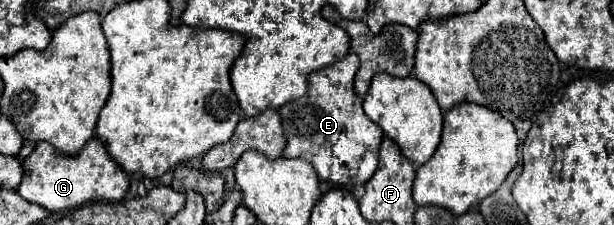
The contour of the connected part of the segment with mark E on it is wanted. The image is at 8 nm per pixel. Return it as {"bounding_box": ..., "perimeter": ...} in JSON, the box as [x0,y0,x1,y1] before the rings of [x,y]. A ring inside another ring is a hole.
{"bounding_box":[279,54,383,186],"perimeter":[[[357,54],[317,70],[309,76],[309,88],[303,98],[285,104],[279,114],[287,136],[285,158],[305,158],[313,164],[317,176],[339,186],[365,184],[377,170],[377,154],[383,130],[363,112],[363,100],[353,90],[353,78],[359,70]]]}

